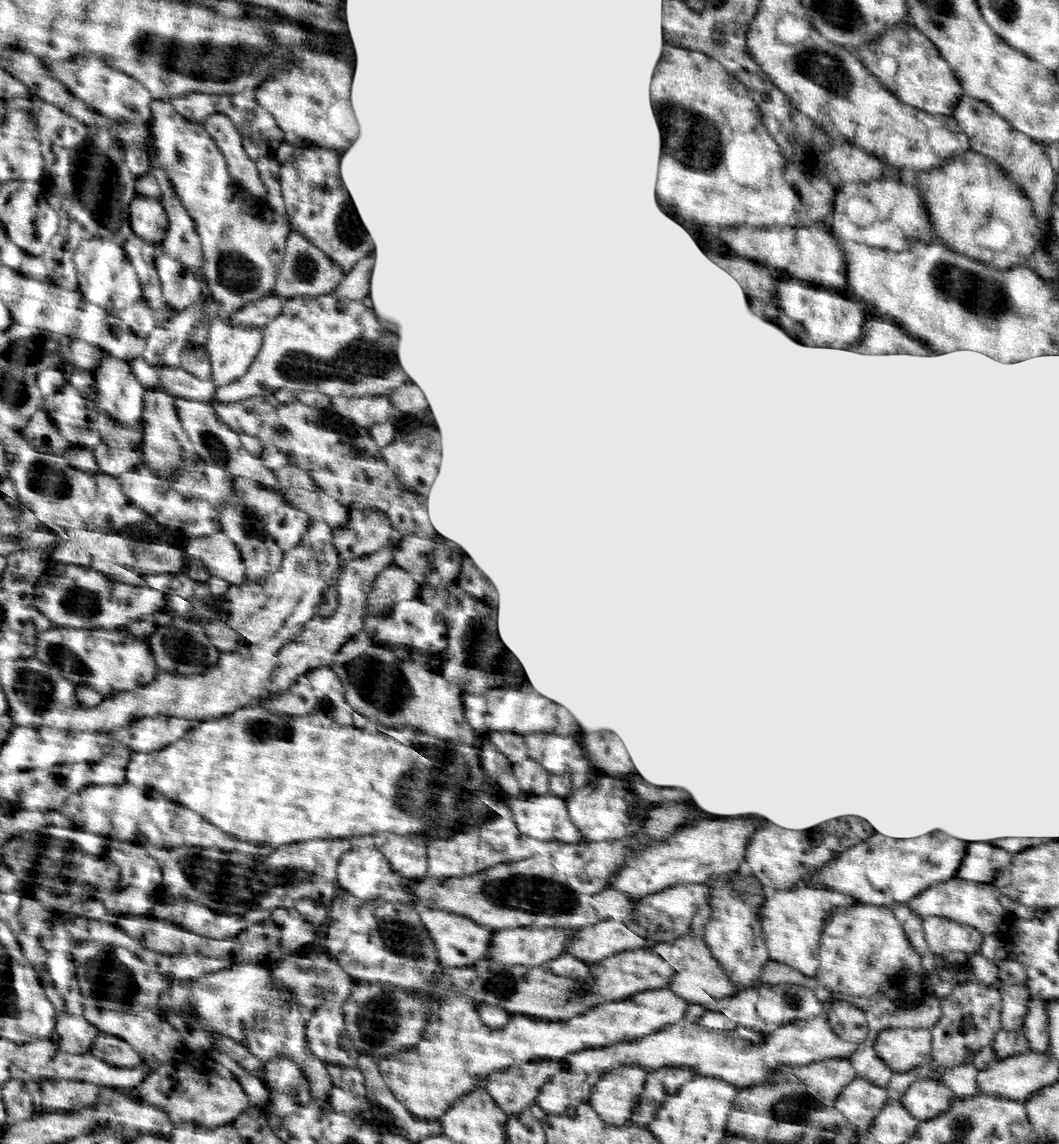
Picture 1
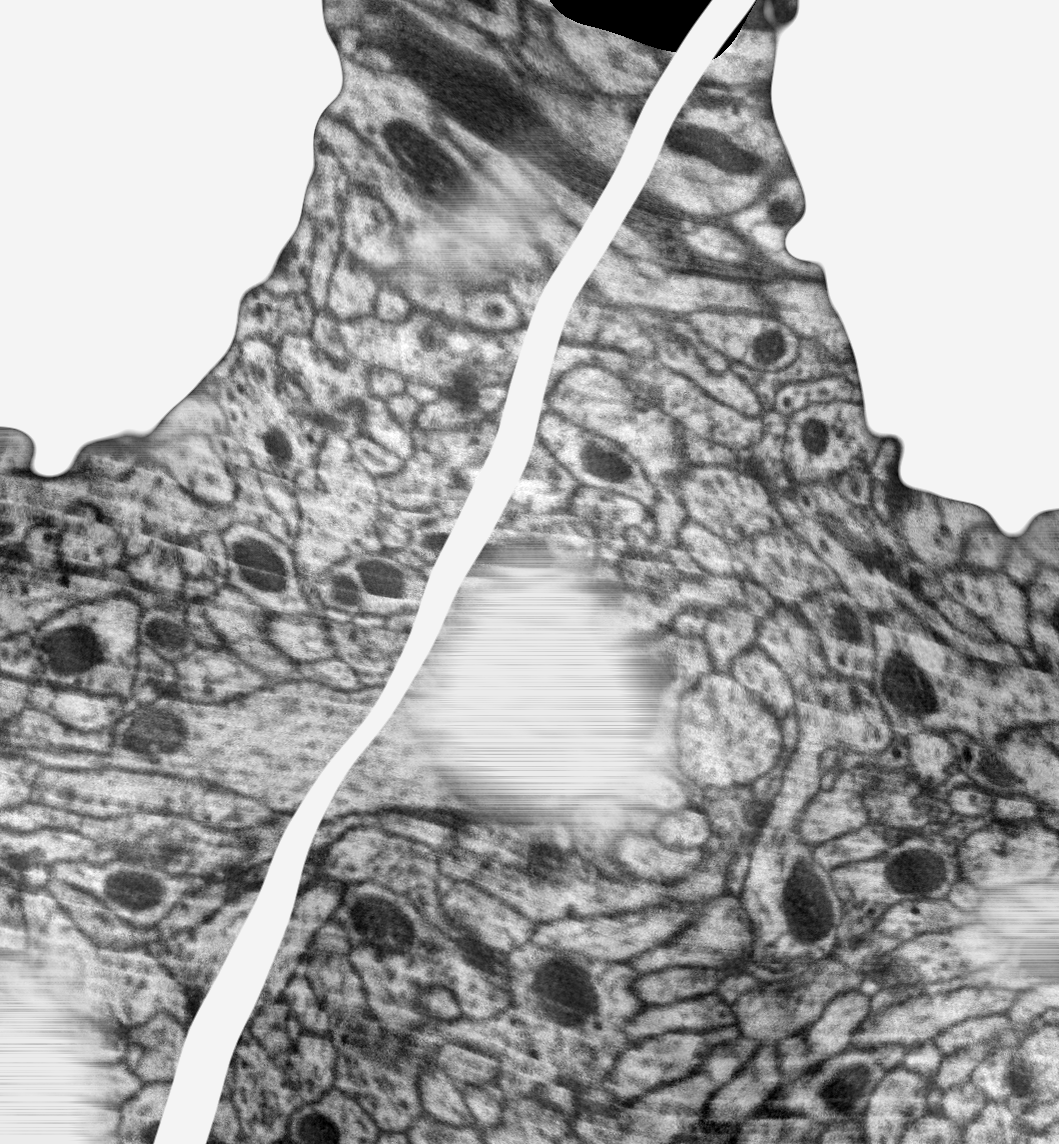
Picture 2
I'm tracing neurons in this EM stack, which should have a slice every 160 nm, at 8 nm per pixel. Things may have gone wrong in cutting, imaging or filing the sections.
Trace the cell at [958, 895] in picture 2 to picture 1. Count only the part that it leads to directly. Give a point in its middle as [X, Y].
[913, 924]

